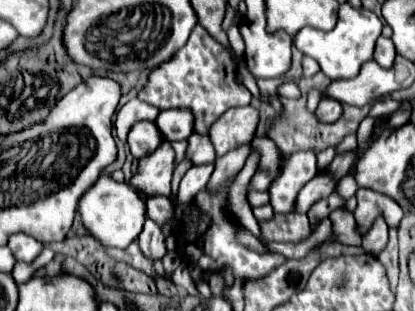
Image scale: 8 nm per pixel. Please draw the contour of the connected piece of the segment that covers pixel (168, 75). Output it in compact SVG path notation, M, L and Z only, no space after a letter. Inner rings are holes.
M196 24L186 46L180 48L172 60L150 72L146 86L138 92L138 98L156 106L158 110L188 108L194 114L194 132L206 134L216 116L230 106L250 104L252 94L248 88L236 82L236 62L230 50L216 42L200 24Z

